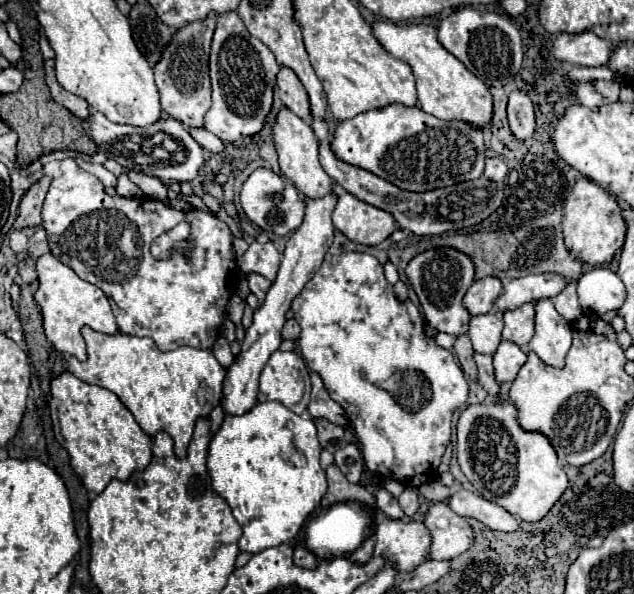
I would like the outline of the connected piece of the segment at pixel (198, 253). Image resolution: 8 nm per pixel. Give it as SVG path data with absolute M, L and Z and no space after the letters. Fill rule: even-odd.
M67 158L67 160L61 162L61 176L51 182L51 188L49 188L49 192L47 192L47 198L45 198L45 204L43 204L43 226L45 226L45 230L47 230L47 242L49 242L51 254L53 254L55 258L59 258L65 266L73 268L73 272L75 272L79 278L83 278L85 282L89 282L89 284L93 284L93 286L97 286L97 288L101 288L101 290L105 292L105 296L111 298L111 300L117 304L117 326L119 326L119 330L121 330L123 334L139 336L139 338L149 336L149 338L155 340L155 344L157 344L157 348L159 348L161 352L169 352L169 350L175 350L175 348L179 348L179 346L193 346L193 348L205 348L205 350L209 350L209 348L213 346L213 342L219 338L221 326L223 326L223 322L225 322L225 306L227 306L227 302L231 300L233 292L237 290L237 268L235 268L235 254L233 254L233 250L231 250L231 246L233 246L233 234L231 234L229 226L227 226L225 222L221 222L215 214L201 212L201 210L189 210L189 212L175 210L175 208L167 206L165 202L153 200L153 198L139 200L139 198L107 196L105 190L103 190L103 184L101 184L93 174L85 172L83 168L79 168L73 158ZM179 222L189 222L189 224L191 224L191 232L193 232L193 236L191 236L191 240L193 240L191 248L189 248L189 250L173 250L173 252L169 254L169 258L165 258L165 260L153 258L151 252L149 252L151 242L153 242L157 236L161 236L161 234L169 232L171 228L175 228Z

